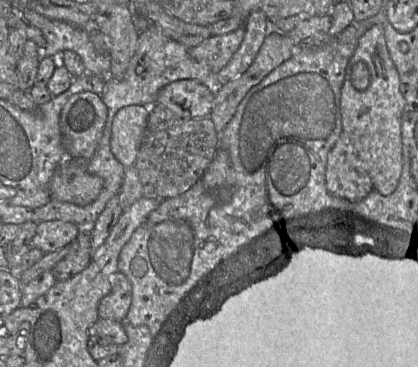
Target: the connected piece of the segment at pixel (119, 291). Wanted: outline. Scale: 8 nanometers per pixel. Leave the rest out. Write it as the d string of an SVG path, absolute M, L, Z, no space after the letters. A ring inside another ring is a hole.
M117 271L111 279L111 290L98 304L98 316L118 322L125 320L132 301L132 286L128 278Z

